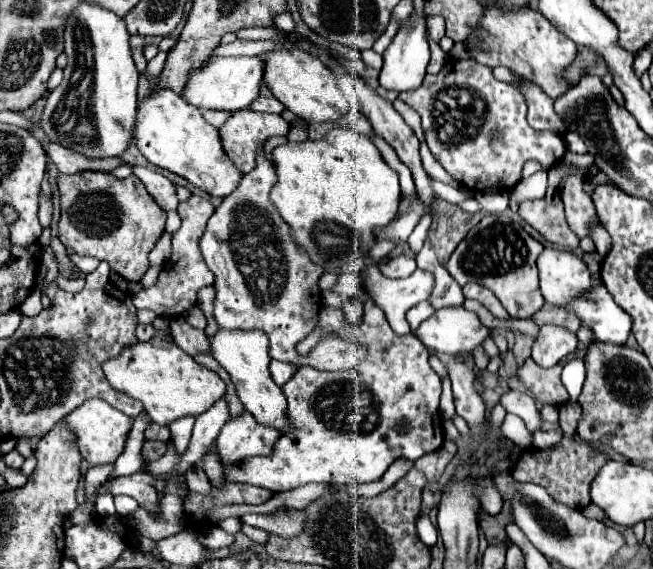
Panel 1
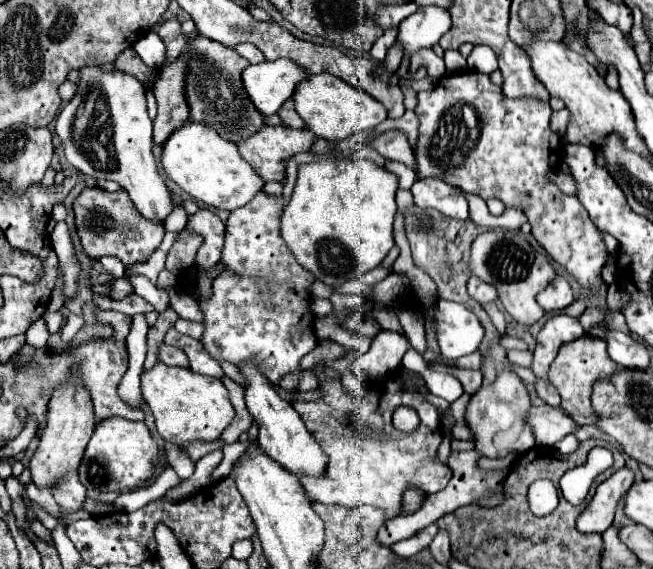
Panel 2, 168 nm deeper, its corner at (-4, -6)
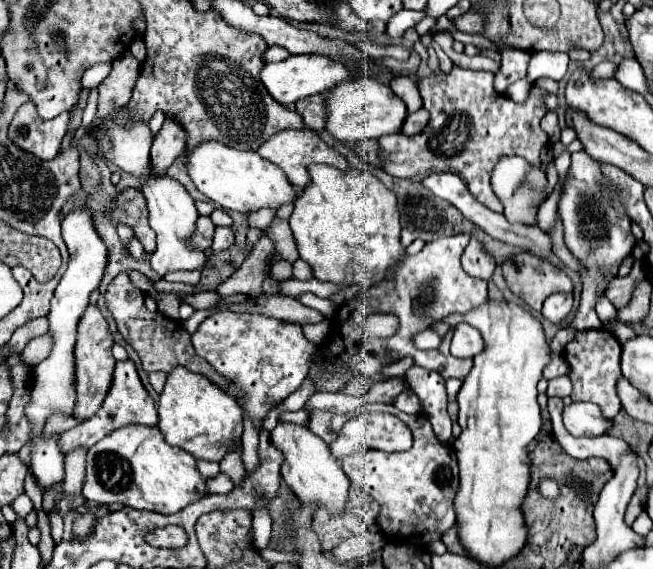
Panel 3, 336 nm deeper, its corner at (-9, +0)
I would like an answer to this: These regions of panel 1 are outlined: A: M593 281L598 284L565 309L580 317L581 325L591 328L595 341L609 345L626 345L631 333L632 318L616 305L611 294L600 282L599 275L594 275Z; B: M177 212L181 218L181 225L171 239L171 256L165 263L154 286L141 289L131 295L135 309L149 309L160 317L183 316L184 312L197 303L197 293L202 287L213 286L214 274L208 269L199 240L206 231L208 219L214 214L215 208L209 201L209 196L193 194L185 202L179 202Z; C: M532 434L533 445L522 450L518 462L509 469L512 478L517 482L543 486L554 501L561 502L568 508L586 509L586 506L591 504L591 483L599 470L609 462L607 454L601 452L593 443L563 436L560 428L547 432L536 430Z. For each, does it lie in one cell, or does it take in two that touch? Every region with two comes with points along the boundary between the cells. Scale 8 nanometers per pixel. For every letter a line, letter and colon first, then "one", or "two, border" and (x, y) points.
A: one
B: one
C: two, border (563, 437), (551, 446), (544, 448), (532, 446)

